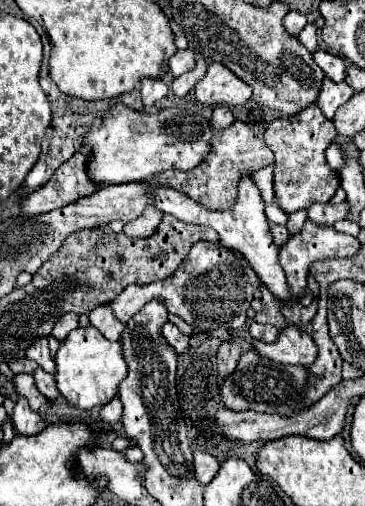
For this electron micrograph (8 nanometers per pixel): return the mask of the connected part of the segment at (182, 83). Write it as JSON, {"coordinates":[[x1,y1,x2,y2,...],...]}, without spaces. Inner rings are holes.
{"coordinates":[[197,55,197,67,193,71,189,71,189,73,183,73,181,77,175,77,175,81,171,83,171,91,175,93,175,97,187,95,195,87,195,83,203,77,205,71,207,71,207,63,205,63,205,59,201,55]]}

